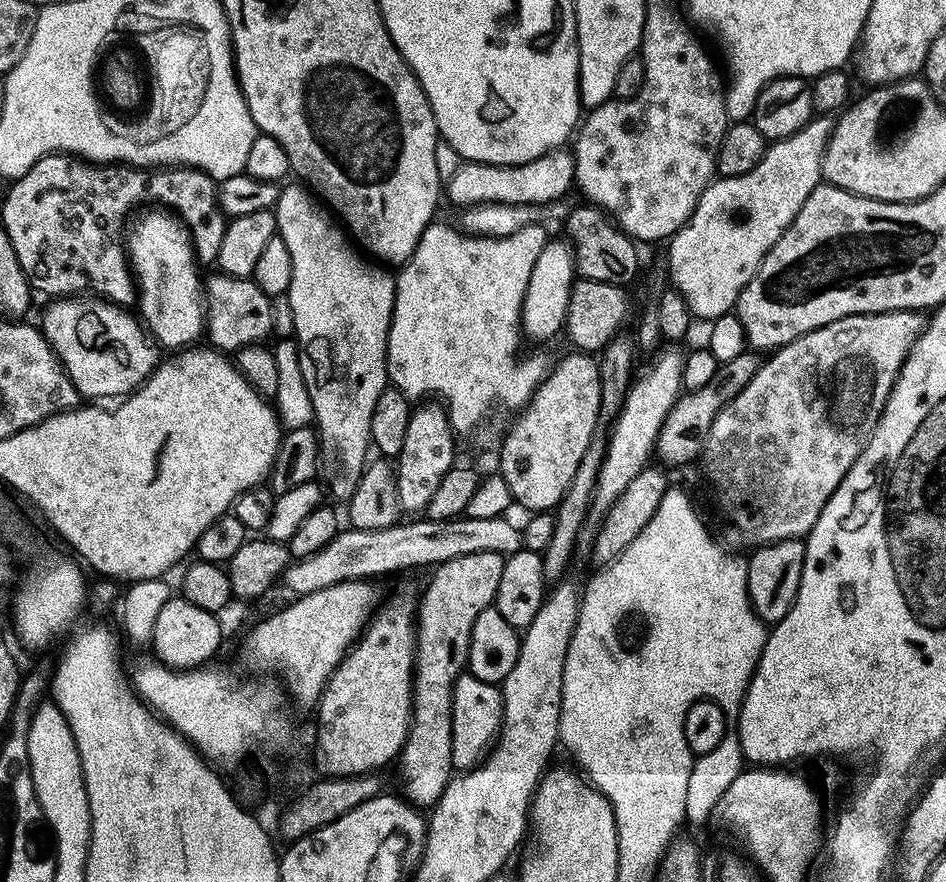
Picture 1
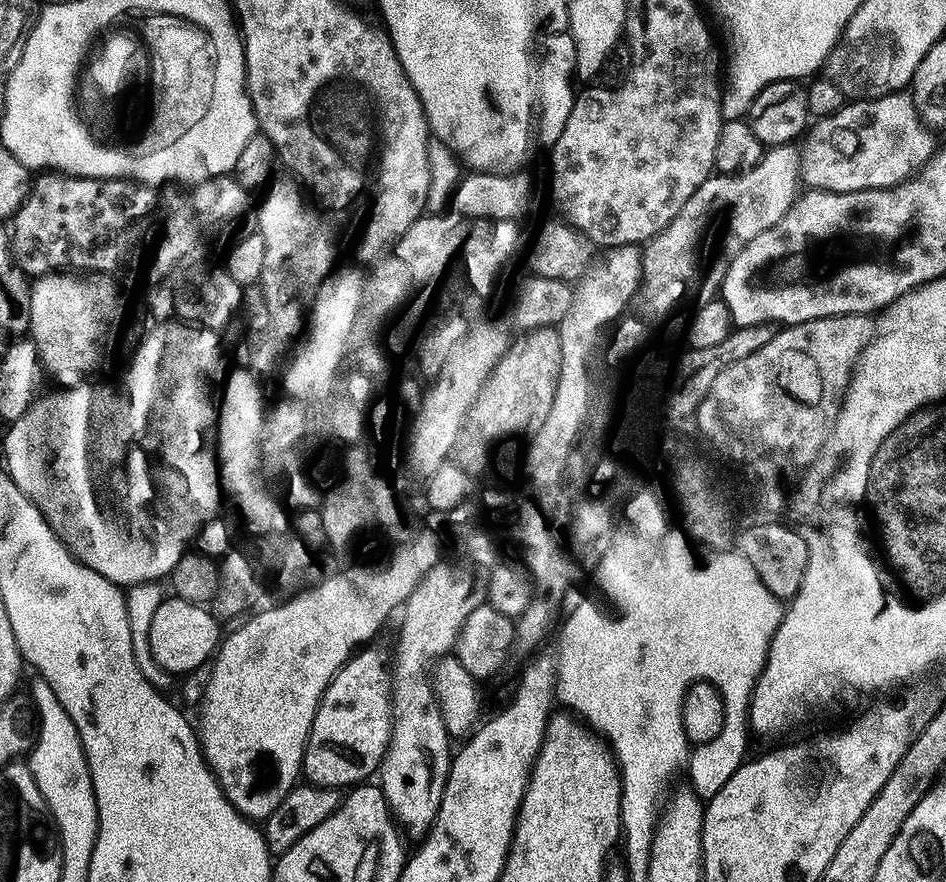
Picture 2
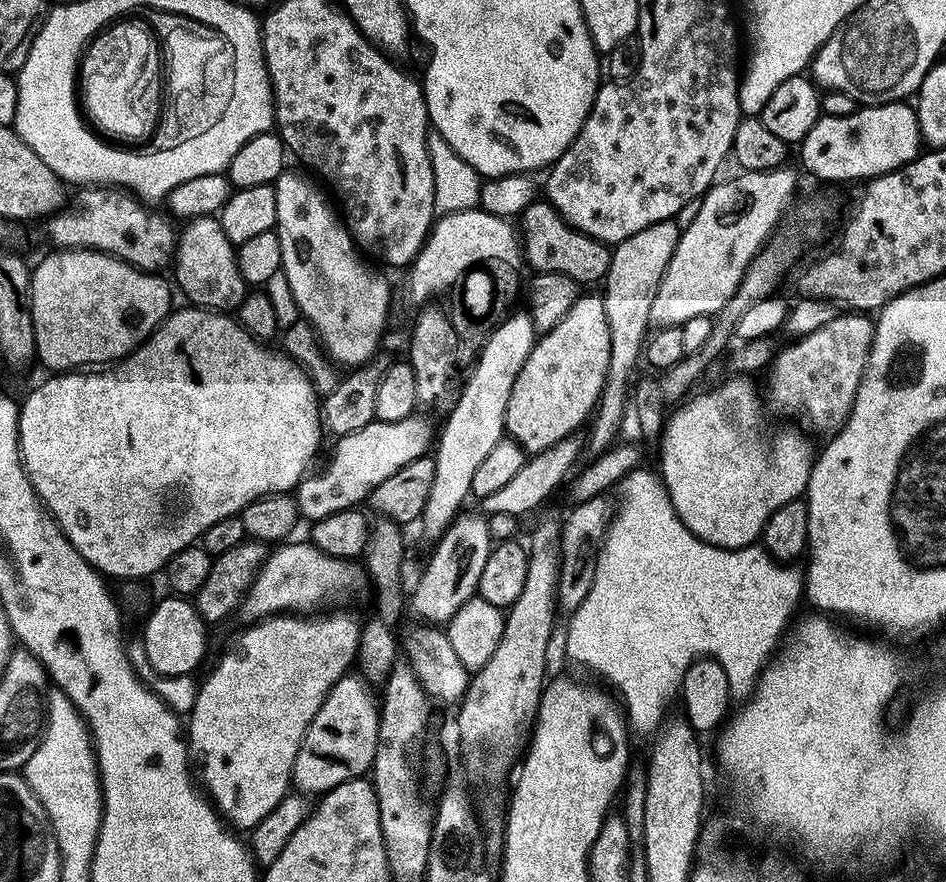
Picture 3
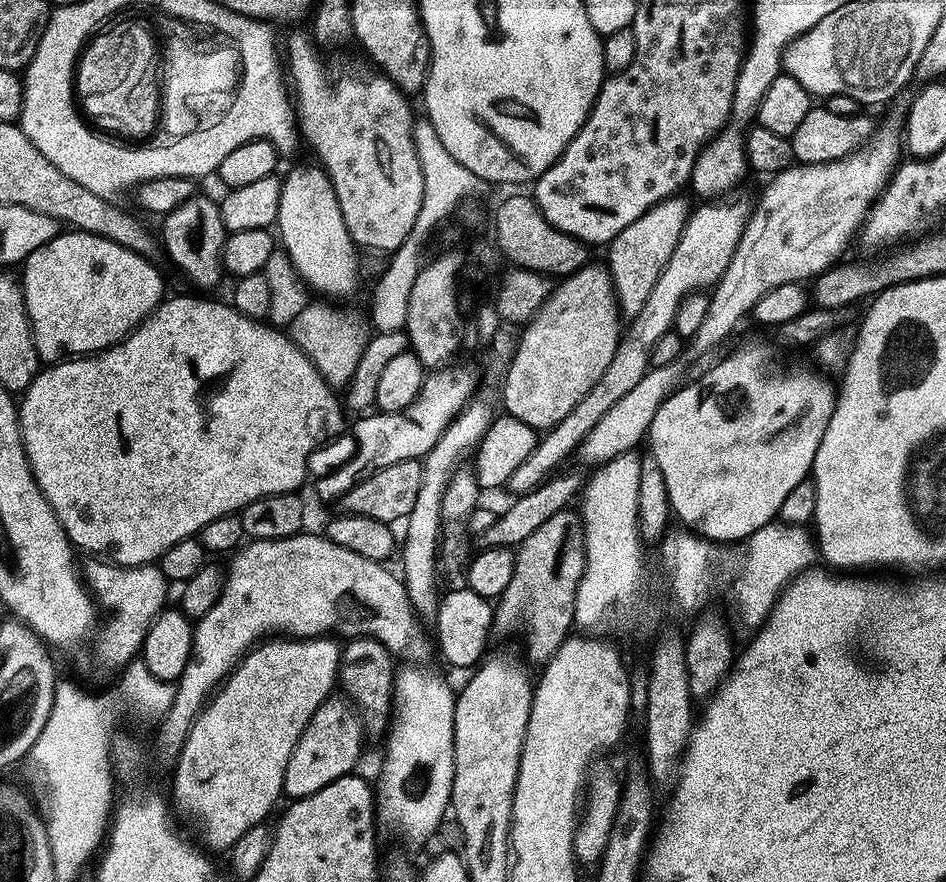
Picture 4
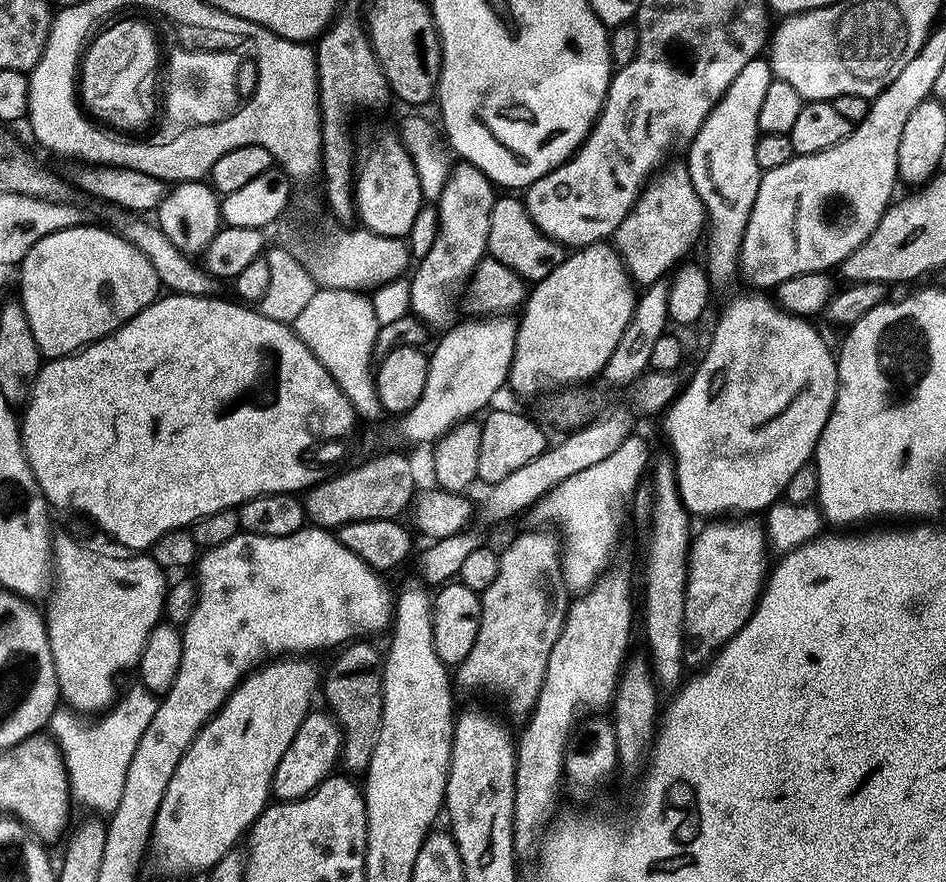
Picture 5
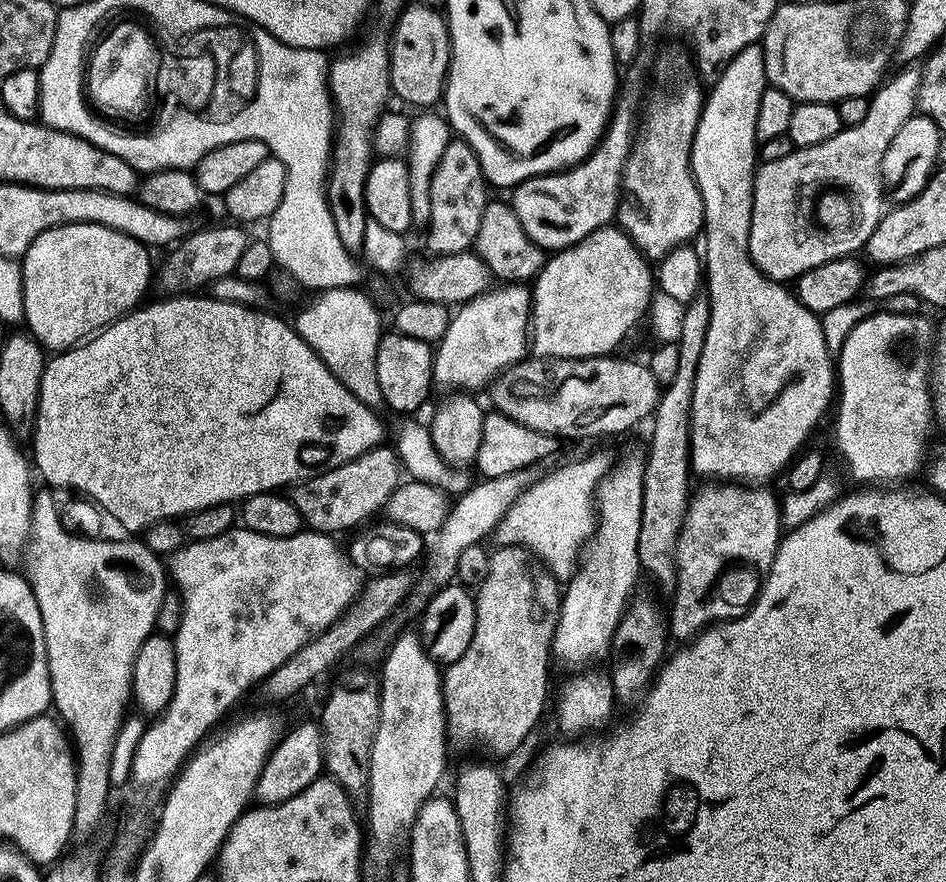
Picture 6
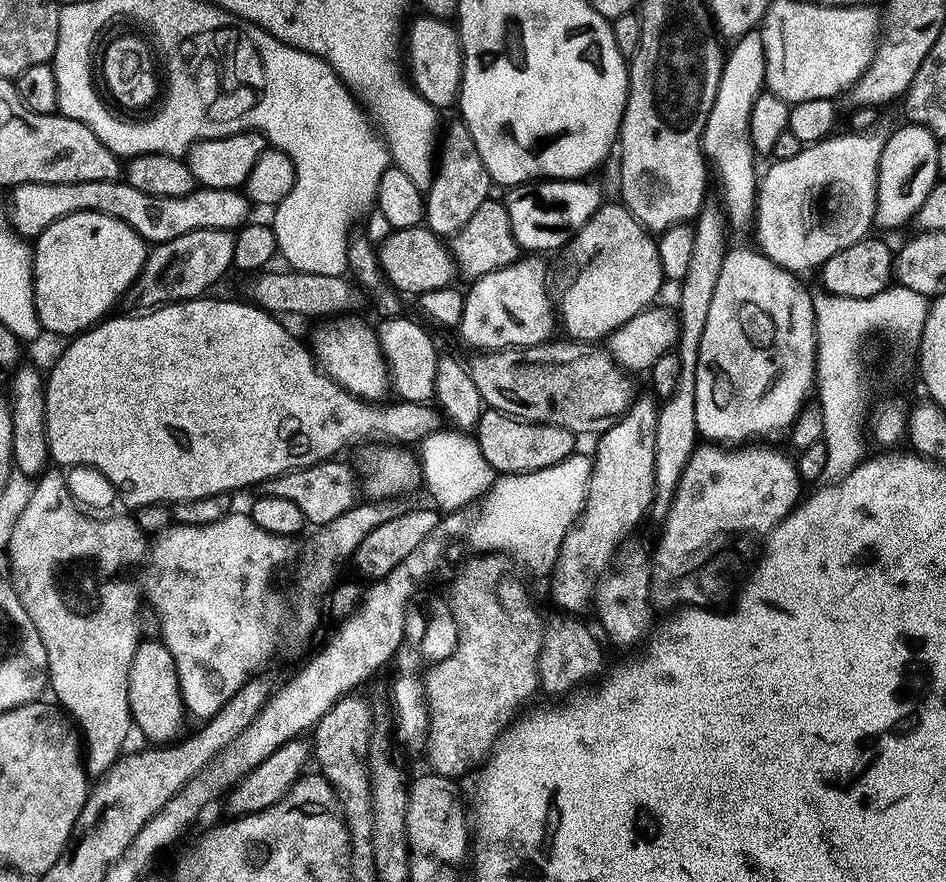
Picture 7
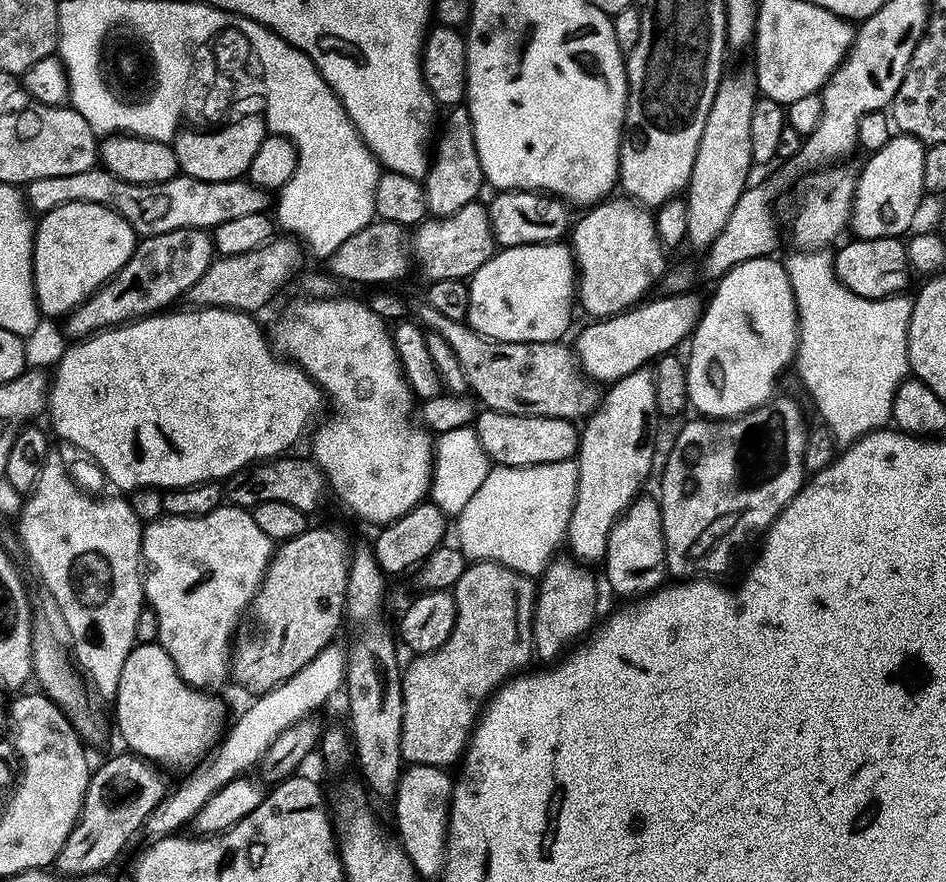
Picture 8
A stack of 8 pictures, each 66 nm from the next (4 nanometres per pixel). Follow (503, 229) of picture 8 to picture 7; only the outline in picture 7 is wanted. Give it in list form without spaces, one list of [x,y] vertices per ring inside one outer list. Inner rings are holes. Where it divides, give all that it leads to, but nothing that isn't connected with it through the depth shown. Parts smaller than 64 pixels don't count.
[[[541,178],[526,184],[509,187],[506,207],[514,242],[532,254],[563,249],[573,237],[573,230],[580,229],[605,203],[604,192],[588,178],[578,180],[549,180]]]

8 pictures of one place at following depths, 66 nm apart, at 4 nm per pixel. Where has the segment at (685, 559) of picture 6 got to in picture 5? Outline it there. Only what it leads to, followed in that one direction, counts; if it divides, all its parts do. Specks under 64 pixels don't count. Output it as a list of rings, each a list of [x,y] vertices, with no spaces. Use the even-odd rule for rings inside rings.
[[[716,518],[692,537],[688,549],[688,581],[684,603],[686,660],[703,666],[730,638],[746,626],[764,591],[770,572],[770,541],[765,525],[756,518]]]

